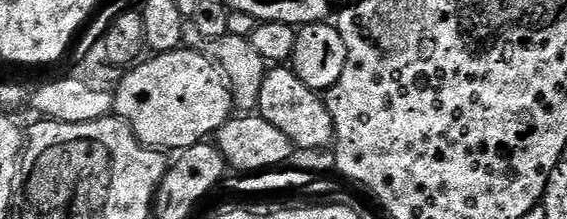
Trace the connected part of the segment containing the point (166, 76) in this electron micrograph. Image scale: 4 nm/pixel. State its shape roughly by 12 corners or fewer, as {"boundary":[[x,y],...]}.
{"boundary":[[200,50],[138,62],[116,118],[165,153],[204,143],[235,111]]}

